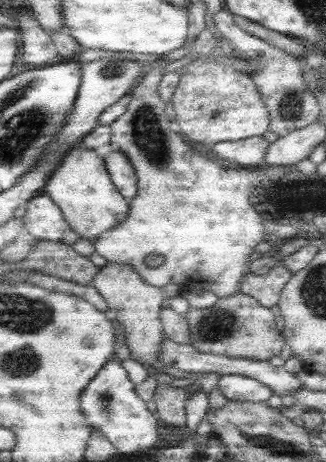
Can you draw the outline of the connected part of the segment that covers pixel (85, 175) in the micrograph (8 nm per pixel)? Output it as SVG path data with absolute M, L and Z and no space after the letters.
M76 146L68 152L61 167L51 176L47 193L62 207L71 224L72 236L89 239L92 243L97 236L123 223L130 211L130 201L115 188L106 160L92 149Z

